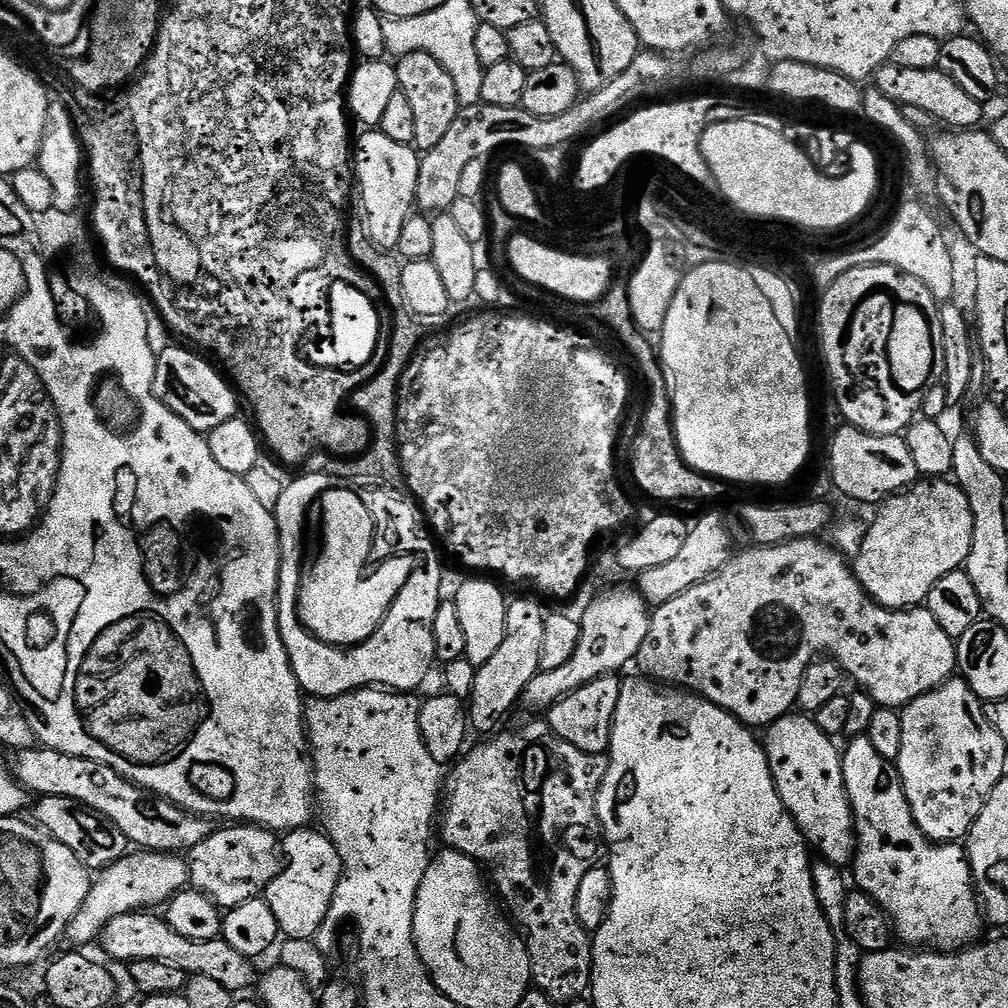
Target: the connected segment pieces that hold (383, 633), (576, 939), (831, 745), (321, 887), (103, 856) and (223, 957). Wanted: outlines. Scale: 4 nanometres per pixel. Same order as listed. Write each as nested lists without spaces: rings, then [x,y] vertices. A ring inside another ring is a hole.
[[[411,579],[402,586],[378,630],[374,630],[374,634],[361,644],[328,644],[299,622],[293,623],[293,628],[281,627],[280,637],[301,689],[309,697],[328,700],[332,696],[357,692],[360,688],[378,687],[412,694],[417,691],[415,688],[422,687],[432,664],[437,663],[432,627],[442,593],[428,580],[416,583]]]
[[[532,719],[536,720],[522,725],[517,732],[497,731],[491,738],[485,739],[488,740],[485,744],[480,744],[477,748],[472,749],[469,747],[455,761],[452,769],[456,769],[449,776],[447,773],[446,776],[446,791],[442,796],[442,815],[438,820],[438,836],[439,839],[441,836],[448,843],[445,845],[451,851],[466,854],[485,869],[492,868],[492,876],[490,872],[491,883],[494,888],[494,883],[496,883],[497,889],[495,888],[495,891],[498,896],[498,891],[500,891],[501,898],[508,903],[509,909],[507,908],[507,911],[510,913],[511,919],[519,925],[526,937],[528,957],[532,963],[532,984],[539,991],[546,993],[557,1006],[568,1006],[571,1005],[572,1001],[581,999],[589,991],[592,983],[592,940],[588,931],[582,926],[582,922],[578,922],[576,899],[578,898],[578,885],[582,882],[582,878],[586,878],[586,874],[590,874],[590,870],[597,867],[599,860],[596,859],[599,858],[600,852],[602,856],[602,833],[600,831],[600,819],[596,813],[596,795],[608,773],[608,756],[578,750],[578,746],[570,746],[570,742],[558,738],[558,734],[552,732],[552,727],[549,726],[547,719]]]
[[[789,714],[767,725],[763,733],[764,753],[770,762],[770,774],[786,810],[794,818],[809,849],[821,852],[823,859],[837,866],[851,865],[856,855],[856,823],[846,794],[842,774],[841,749],[808,714]]]
[[[309,826],[283,833],[284,861],[280,873],[263,894],[270,910],[274,910],[274,918],[278,918],[281,933],[289,940],[312,940],[315,937],[330,910],[340,877],[344,875],[344,863],[334,842],[323,831],[315,832],[314,829]]]
[[[42,796],[35,802],[37,803],[35,823],[58,842],[62,842],[62,846],[70,846],[70,850],[74,850],[74,854],[85,868],[103,870],[128,855],[130,845],[126,834],[122,834],[122,830],[118,830],[118,826],[114,826],[110,818],[98,814],[98,810],[87,808],[86,805],[70,798]]]
[[[141,910],[138,912],[127,912],[118,914],[104,931],[100,933],[99,943],[104,943],[104,952],[116,962],[131,962],[134,960],[145,960],[146,962],[162,962],[182,970],[188,976],[205,976],[214,978],[214,982],[226,986],[234,994],[240,994],[243,988],[253,987],[254,976],[252,980],[253,961],[247,956],[238,954],[234,946],[230,946],[223,940],[191,940],[178,930],[170,927],[167,919],[163,915],[152,916],[151,911]]]

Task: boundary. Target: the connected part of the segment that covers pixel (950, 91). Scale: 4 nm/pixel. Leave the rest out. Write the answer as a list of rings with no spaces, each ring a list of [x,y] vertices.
[[[887,63],[874,73],[874,87],[882,90],[886,98],[890,98],[898,105],[919,106],[921,110],[926,110],[926,114],[933,116],[941,125],[952,130],[972,130],[984,116],[985,105],[978,102],[978,98],[973,98],[954,82],[946,73],[939,68],[930,70],[906,70],[897,64]]]

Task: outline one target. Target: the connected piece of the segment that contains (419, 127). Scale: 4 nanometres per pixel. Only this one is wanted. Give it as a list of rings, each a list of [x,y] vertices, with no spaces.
[[[411,52],[401,56],[395,61],[395,66],[400,83],[398,91],[406,94],[414,113],[412,144],[420,154],[434,150],[434,146],[438,146],[439,140],[446,135],[446,130],[450,130],[462,107],[458,90],[454,90],[454,78],[450,78],[450,74],[446,74],[446,70],[425,52]]]

